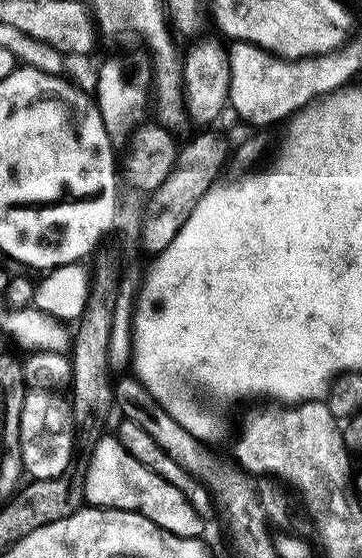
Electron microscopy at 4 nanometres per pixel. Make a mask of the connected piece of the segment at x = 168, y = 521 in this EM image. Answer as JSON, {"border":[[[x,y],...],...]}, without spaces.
{"border":[[[115,437],[101,439],[93,447],[93,456],[88,457],[85,464],[85,493],[84,502],[89,505],[100,505],[104,508],[119,509],[120,511],[139,511],[143,517],[155,521],[155,525],[166,527],[171,533],[176,535],[187,535],[190,537],[204,536],[206,520],[197,518],[197,515],[191,509],[187,497],[179,493],[171,485],[171,481],[163,481],[159,473],[151,473],[147,465],[139,465],[131,453],[125,452],[123,445]]]}

